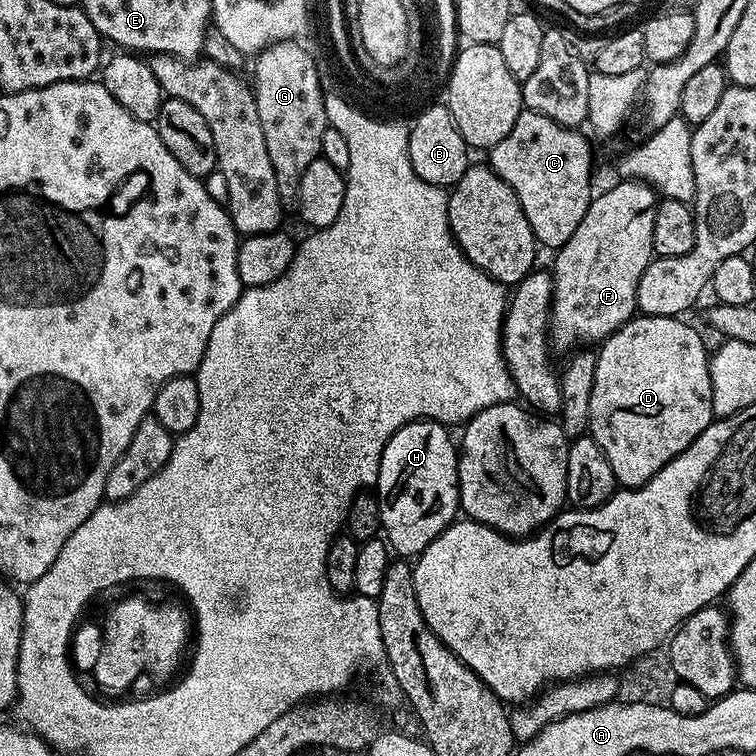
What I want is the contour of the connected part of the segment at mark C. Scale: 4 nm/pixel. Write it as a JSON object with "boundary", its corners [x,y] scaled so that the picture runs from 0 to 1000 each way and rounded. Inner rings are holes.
{"boundary":[[[690,146],[685,151],[685,161],[680,161],[680,168],[675,171],[675,177],[669,177],[669,183],[664,183],[664,188],[659,188],[648,198],[651,226],[663,233],[680,251],[696,288],[705,299],[751,296],[750,300],[758,303],[765,299],[765,294],[770,294],[778,276],[778,267],[786,258],[783,196],[770,176],[771,173],[750,169],[722,156],[722,151]]]}

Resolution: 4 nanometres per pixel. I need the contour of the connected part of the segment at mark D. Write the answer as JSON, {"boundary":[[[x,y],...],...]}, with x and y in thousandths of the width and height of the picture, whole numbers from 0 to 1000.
{"boundary":[[[843,417],[815,438],[811,444],[804,446],[792,456],[788,466],[788,488],[786,489],[786,516],[780,521],[780,558],[778,560],[778,571],[783,581],[791,585],[791,590],[798,595],[802,611],[807,611],[807,622],[812,622],[812,632],[821,647],[847,646],[870,622],[876,622],[897,601],[902,601],[934,569],[934,563],[942,560],[942,507],[939,505],[939,489],[937,478],[939,475],[938,462],[931,462],[931,450],[910,429],[903,429],[903,422],[892,418],[854,418]]]}

